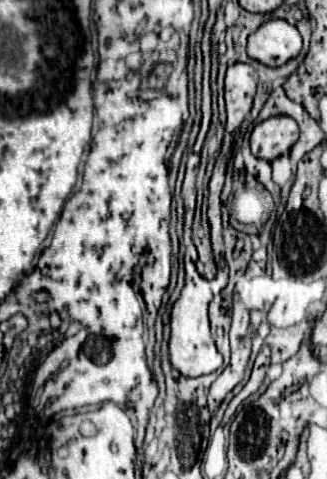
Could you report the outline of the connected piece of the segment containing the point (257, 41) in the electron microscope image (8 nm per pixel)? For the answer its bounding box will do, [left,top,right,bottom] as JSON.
[247,19,301,67]

